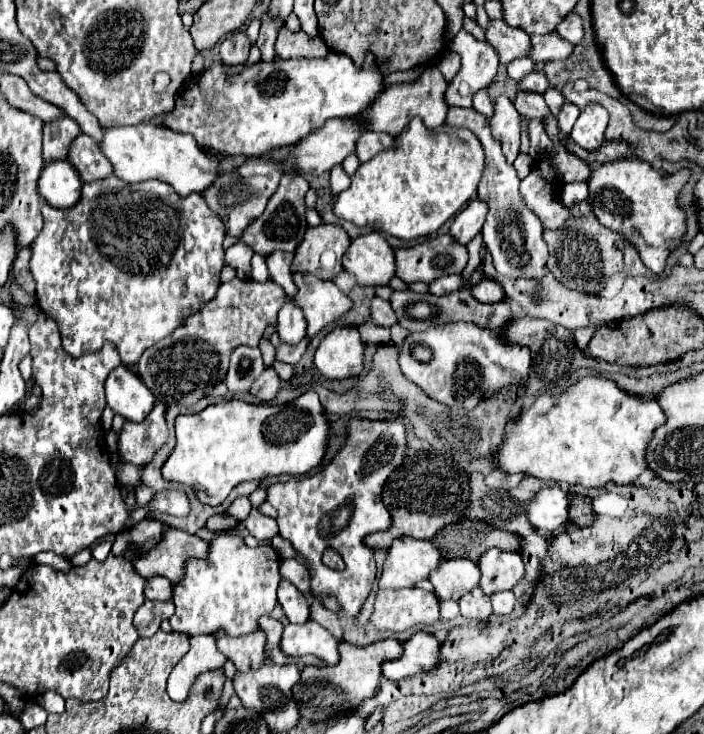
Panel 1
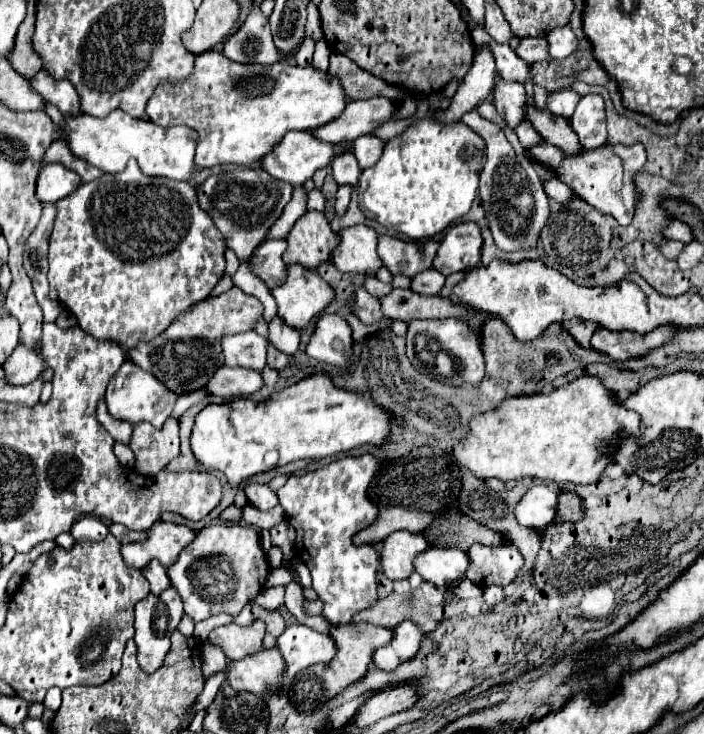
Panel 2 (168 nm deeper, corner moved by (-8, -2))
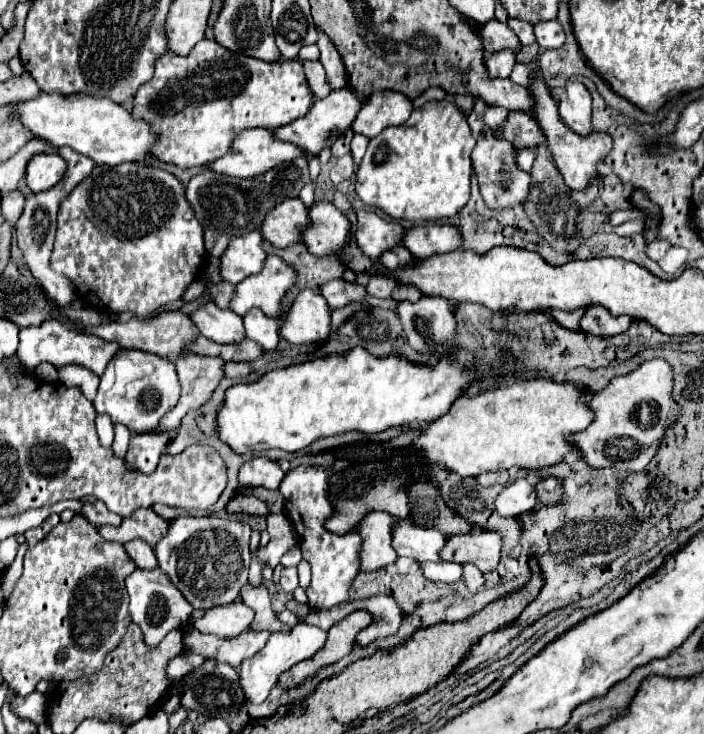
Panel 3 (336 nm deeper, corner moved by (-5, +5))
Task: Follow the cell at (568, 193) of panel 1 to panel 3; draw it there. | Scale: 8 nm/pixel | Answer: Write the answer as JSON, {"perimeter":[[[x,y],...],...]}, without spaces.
{"perimeter":[[[516,149],[517,152],[517,165],[525,171],[528,172],[534,163],[536,155],[532,149]]]}

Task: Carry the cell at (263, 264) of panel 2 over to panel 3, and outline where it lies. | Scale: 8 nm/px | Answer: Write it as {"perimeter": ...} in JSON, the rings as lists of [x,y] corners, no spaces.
{"perimeter":[[[252,231],[250,235],[242,235],[226,247],[220,257],[220,277],[232,285],[240,283],[244,277],[254,275],[262,269],[266,259],[264,239],[260,231]]]}

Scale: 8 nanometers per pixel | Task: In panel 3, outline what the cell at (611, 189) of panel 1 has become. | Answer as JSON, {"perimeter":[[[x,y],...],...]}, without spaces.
{"perimeter":[[[528,65],[530,69],[530,83],[528,83],[528,91],[530,91],[530,97],[534,99],[534,109],[532,109],[532,117],[536,119],[538,127],[542,129],[544,137],[546,137],[546,147],[550,149],[552,157],[554,157],[554,163],[558,167],[558,171],[562,173],[564,177],[564,183],[570,187],[570,189],[586,189],[586,185],[598,177],[596,173],[596,165],[604,159],[604,155],[612,149],[612,139],[610,135],[606,133],[590,133],[588,137],[582,137],[582,135],[576,135],[574,131],[568,131],[568,127],[560,121],[558,117],[558,111],[556,111],[556,101],[554,97],[550,95],[550,89],[546,87],[546,83],[542,81],[542,77],[538,75],[538,71]]]}

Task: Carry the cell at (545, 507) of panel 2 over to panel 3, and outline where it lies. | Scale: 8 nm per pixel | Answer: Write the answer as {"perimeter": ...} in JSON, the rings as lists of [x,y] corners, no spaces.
{"perimeter":[[[516,479],[510,483],[496,499],[496,511],[504,517],[516,517],[520,513],[532,511],[536,505],[536,491],[528,479]]]}

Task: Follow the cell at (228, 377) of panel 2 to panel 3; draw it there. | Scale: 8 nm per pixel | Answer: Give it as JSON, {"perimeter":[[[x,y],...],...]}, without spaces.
{"perimeter":[[[180,355],[180,359],[176,359],[176,371],[180,375],[182,395],[170,409],[170,415],[166,415],[166,419],[162,419],[154,431],[176,431],[188,411],[200,409],[212,397],[216,385],[224,377],[222,367],[224,361],[220,357]]]}

